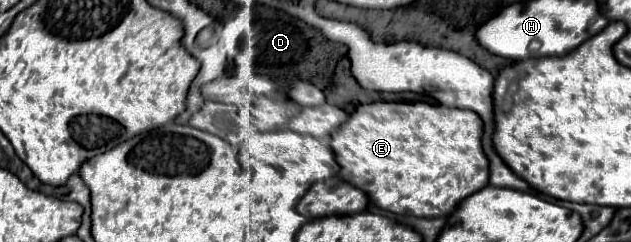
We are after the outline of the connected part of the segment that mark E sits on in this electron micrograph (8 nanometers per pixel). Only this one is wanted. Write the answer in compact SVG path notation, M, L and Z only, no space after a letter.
M365 103L351 115L349 123L331 135L329 147L337 155L341 167L339 177L367 193L369 201L379 209L397 215L415 217L447 217L461 199L483 189L489 183L489 161L481 151L481 119L469 109L451 109L429 103Z

